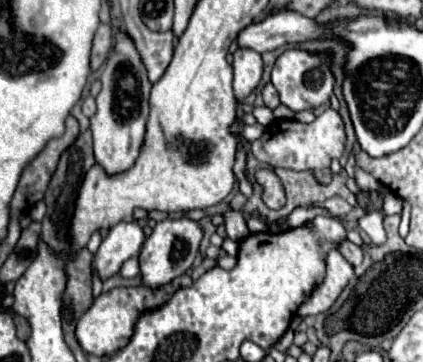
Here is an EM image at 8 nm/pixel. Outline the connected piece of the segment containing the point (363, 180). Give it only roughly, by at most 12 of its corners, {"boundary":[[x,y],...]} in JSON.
{"boundary":[[358,170],[354,178],[362,190],[378,190],[380,182]]}

